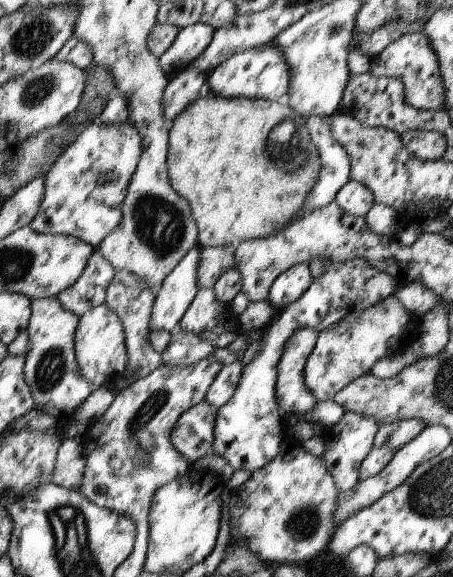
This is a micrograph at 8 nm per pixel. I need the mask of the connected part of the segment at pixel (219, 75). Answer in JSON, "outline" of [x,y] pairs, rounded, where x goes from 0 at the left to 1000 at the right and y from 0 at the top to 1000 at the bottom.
{"outline":[[[587,75],[574,81],[556,81],[536,92],[508,99],[483,118],[472,120],[459,132],[455,156],[486,168],[547,168],[550,172],[583,172],[629,175],[636,154],[642,153],[645,120],[614,78]]]}

